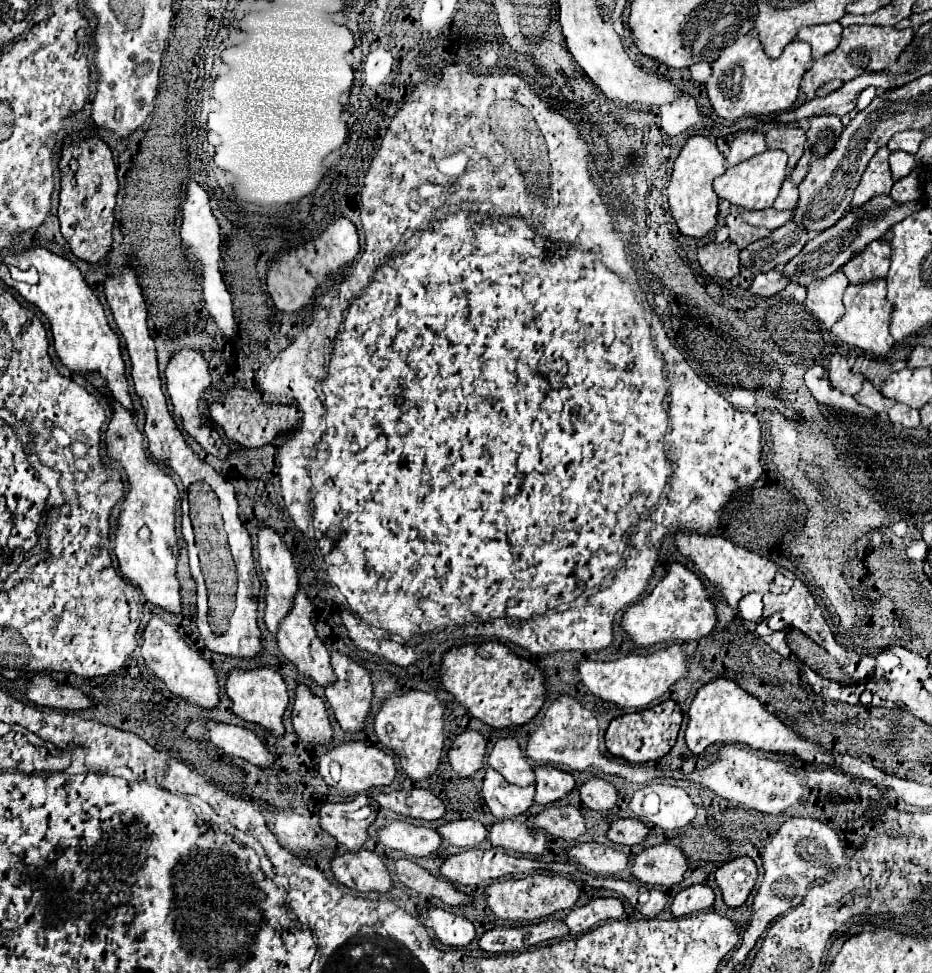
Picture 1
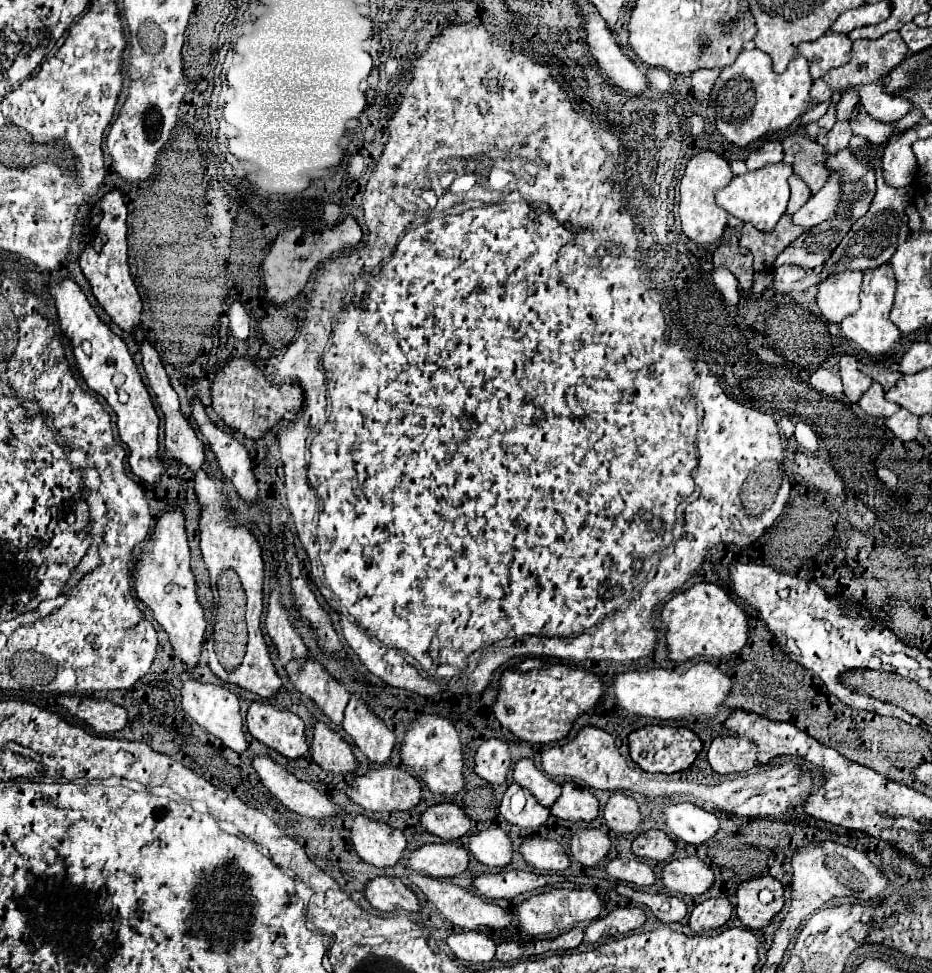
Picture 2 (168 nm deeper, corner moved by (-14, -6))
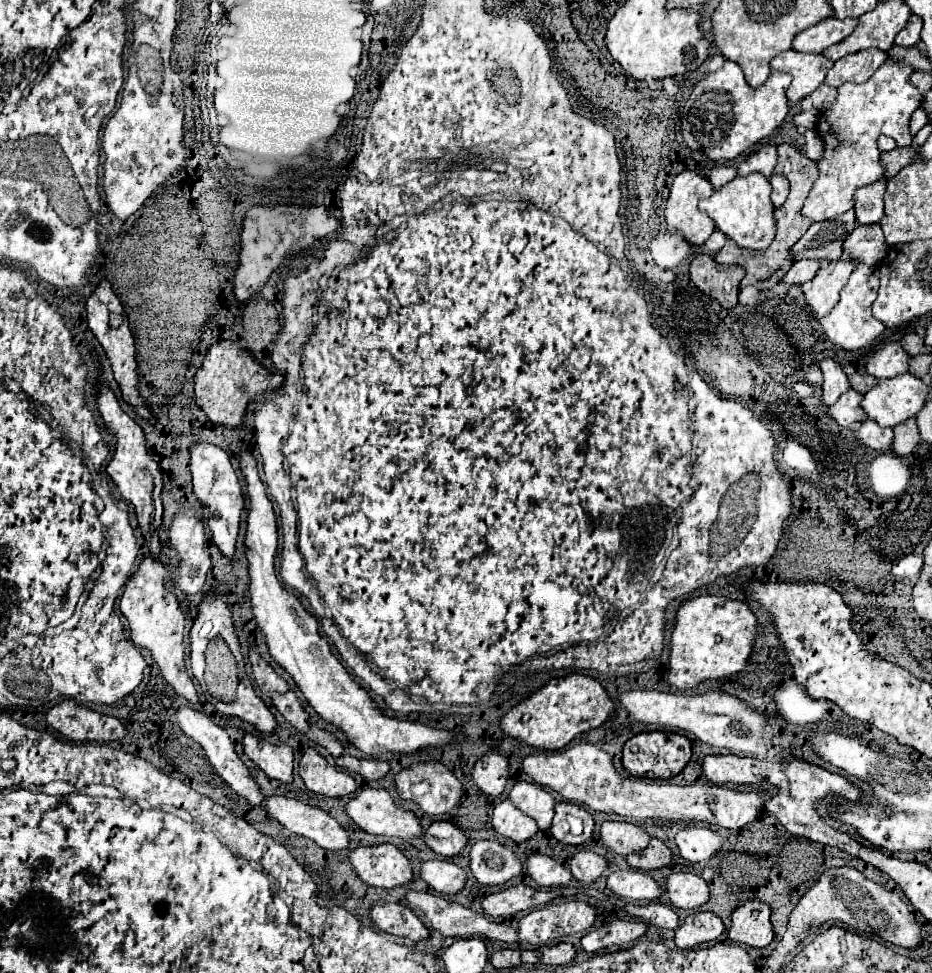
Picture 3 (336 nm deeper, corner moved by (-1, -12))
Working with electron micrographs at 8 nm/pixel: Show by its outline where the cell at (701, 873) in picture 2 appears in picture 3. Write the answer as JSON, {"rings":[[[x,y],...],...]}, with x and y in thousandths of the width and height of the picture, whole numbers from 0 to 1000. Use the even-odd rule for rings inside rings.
{"rings":[[[719,898],[715,904],[715,919],[730,935],[745,935],[760,927],[760,909],[745,898]]]}

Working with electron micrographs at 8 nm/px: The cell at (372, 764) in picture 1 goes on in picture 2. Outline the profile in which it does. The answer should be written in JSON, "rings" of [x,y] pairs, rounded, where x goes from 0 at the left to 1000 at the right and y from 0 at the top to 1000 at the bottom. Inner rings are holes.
{"rings":[[[411,785],[409,789],[396,789],[389,798],[381,798],[370,816],[398,835],[439,832],[452,820],[452,806],[437,791]]]}

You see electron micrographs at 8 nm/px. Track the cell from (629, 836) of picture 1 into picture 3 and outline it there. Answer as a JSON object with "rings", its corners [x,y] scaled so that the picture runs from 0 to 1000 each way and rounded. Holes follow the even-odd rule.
{"rings":[[[700,861],[697,869],[693,872],[693,876],[676,878],[672,884],[682,894],[704,894],[704,892],[712,892],[712,890],[719,888],[721,876],[712,865]]]}

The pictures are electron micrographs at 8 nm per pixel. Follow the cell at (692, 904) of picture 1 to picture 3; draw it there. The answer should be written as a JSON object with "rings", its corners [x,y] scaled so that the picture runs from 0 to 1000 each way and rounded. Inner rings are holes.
{"rings":[[[745,937],[740,939],[734,950],[725,956],[725,972],[732,976],[740,976],[742,972],[751,972],[758,968],[766,968],[775,962],[777,950],[764,937]]]}

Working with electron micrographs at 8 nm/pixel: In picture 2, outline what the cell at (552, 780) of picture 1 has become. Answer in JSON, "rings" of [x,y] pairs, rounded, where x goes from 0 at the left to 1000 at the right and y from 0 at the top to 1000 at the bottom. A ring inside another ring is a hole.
{"rings":[[[606,804],[600,822],[591,828],[591,837],[613,845],[634,845],[641,839],[641,830],[643,824],[630,810],[621,810],[615,804]]]}

